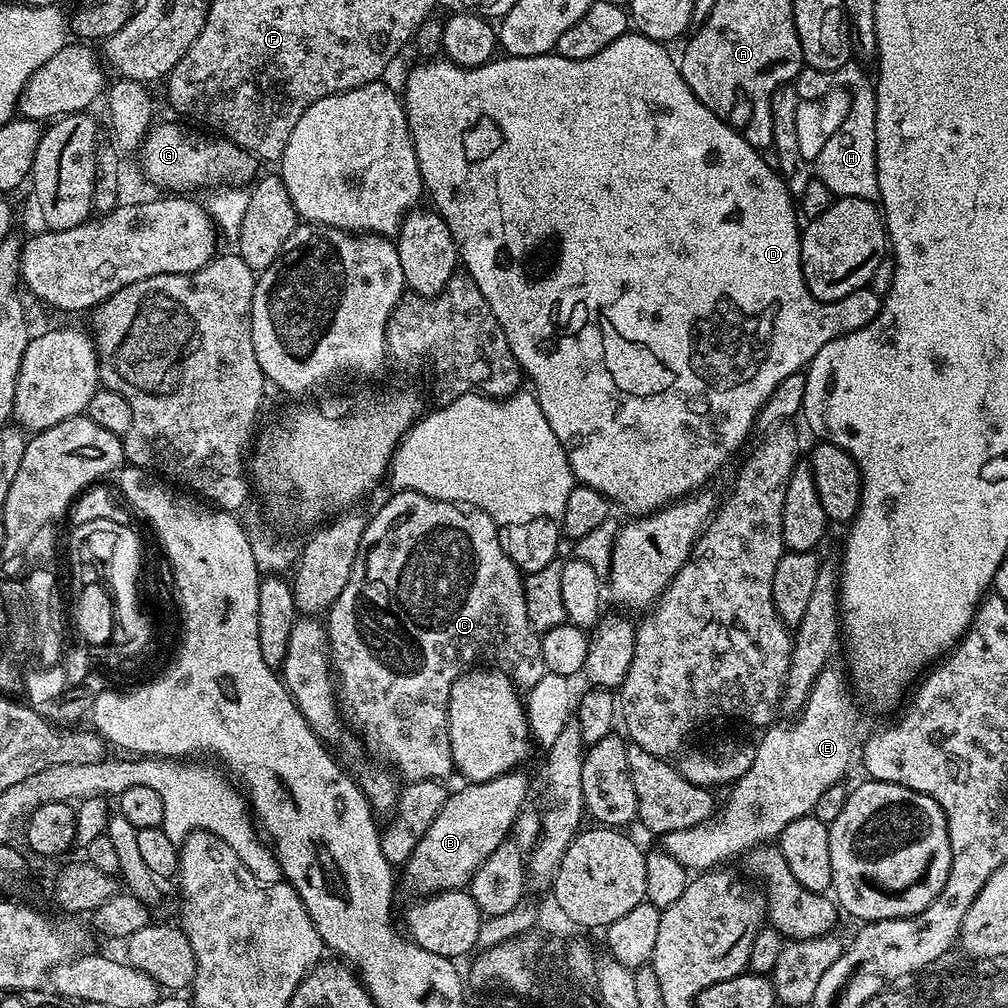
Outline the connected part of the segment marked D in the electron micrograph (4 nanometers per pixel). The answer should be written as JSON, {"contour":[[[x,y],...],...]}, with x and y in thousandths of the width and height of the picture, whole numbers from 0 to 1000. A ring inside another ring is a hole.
{"contour":[[[630,30],[620,32],[617,38],[605,42],[593,54],[583,58],[570,60],[561,56],[545,54],[542,56],[505,56],[500,60],[489,58],[483,63],[476,63],[472,67],[456,67],[443,58],[429,60],[426,63],[417,63],[405,71],[401,79],[401,95],[399,91],[399,102],[401,112],[405,114],[405,129],[409,133],[409,144],[413,147],[413,160],[417,166],[417,176],[421,178],[424,193],[429,193],[432,209],[442,220],[442,224],[448,233],[448,239],[452,242],[455,261],[459,269],[474,280],[474,288],[478,288],[478,296],[486,300],[486,308],[490,308],[490,315],[494,315],[494,323],[498,323],[498,331],[502,331],[502,339],[506,339],[506,347],[510,355],[516,361],[517,370],[528,376],[527,388],[532,394],[534,403],[538,403],[538,411],[542,411],[542,419],[546,419],[546,427],[554,435],[558,446],[562,446],[562,454],[565,458],[565,466],[568,473],[578,483],[588,484],[597,489],[608,501],[616,500],[624,509],[624,513],[642,512],[645,508],[654,508],[661,500],[666,500],[691,486],[697,485],[698,480],[734,443],[746,425],[746,420],[751,420],[754,407],[761,397],[770,390],[770,384],[777,377],[784,375],[784,371],[801,366],[806,356],[829,333],[837,333],[840,329],[855,327],[873,311],[875,294],[868,291],[865,285],[858,284],[847,288],[839,296],[818,300],[808,296],[800,284],[800,276],[796,268],[796,256],[794,255],[794,236],[796,233],[796,222],[792,217],[792,206],[788,201],[788,195],[783,190],[777,175],[765,162],[757,159],[755,152],[740,137],[736,137],[712,113],[708,113],[698,102],[690,96],[688,89],[681,85],[681,81],[675,72],[674,63],[662,52],[660,45],[653,40],[646,40],[635,35]]]}

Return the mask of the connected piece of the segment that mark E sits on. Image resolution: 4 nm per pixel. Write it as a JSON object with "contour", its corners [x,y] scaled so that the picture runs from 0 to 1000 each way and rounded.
{"contour":[[[816,663],[804,685],[804,692],[798,698],[798,705],[785,716],[778,716],[782,718],[771,717],[757,727],[758,735],[752,740],[749,739],[748,756],[744,756],[744,764],[740,764],[740,768],[736,768],[733,774],[725,779],[726,787],[719,798],[717,795],[712,808],[692,819],[658,826],[654,830],[654,840],[658,845],[665,847],[665,851],[677,855],[679,861],[690,867],[713,862],[719,858],[716,856],[720,853],[741,847],[759,835],[769,834],[774,825],[784,819],[784,815],[803,809],[809,803],[812,792],[819,788],[819,784],[834,777],[833,773],[840,768],[841,761],[845,758],[845,745],[848,742],[850,745],[851,742],[849,725],[853,722],[853,702],[849,699],[850,691],[843,682],[842,672],[838,664],[833,663]]]}

